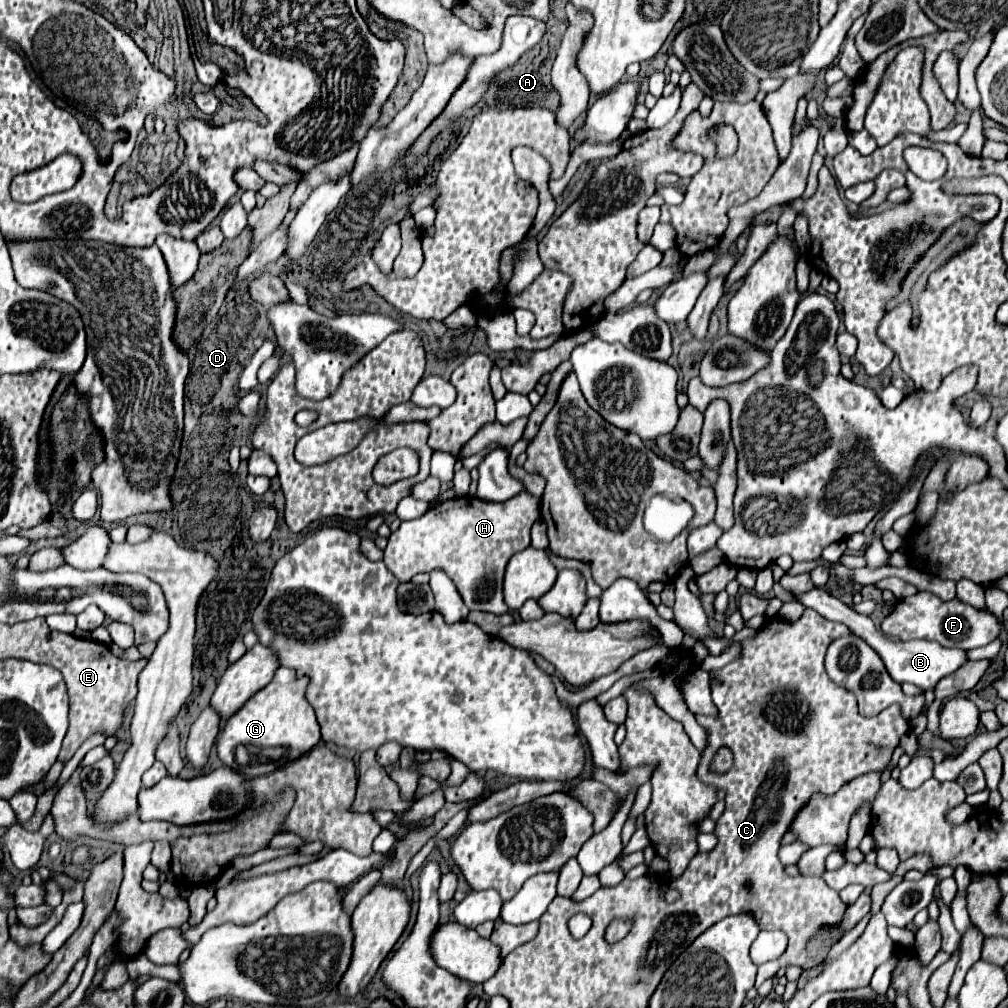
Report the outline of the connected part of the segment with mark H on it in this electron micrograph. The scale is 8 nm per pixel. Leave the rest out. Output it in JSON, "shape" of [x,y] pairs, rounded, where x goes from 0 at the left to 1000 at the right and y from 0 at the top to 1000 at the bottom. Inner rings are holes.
{"shape":[[[518,488],[502,498],[482,498],[472,492],[446,494],[427,502],[427,506],[421,512],[407,518],[399,518],[395,528],[387,530],[385,542],[381,544],[381,558],[397,577],[407,577],[409,571],[417,567],[429,567],[437,563],[450,577],[460,599],[466,605],[500,609],[504,607],[504,601],[498,593],[500,565],[508,550],[518,548],[526,542],[526,524],[532,514],[536,514],[536,496],[524,488]]]}

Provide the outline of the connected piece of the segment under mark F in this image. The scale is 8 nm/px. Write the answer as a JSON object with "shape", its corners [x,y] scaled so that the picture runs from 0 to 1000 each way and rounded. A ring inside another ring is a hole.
{"shape":[[[911,587],[903,593],[897,593],[889,599],[889,605],[877,613],[875,627],[893,635],[905,635],[905,633],[917,633],[917,635],[929,635],[931,639],[938,643],[954,643],[964,645],[982,639],[992,629],[994,619],[988,617],[988,611],[982,607],[972,607],[960,599],[954,599],[952,595],[937,597],[925,587]]]}

